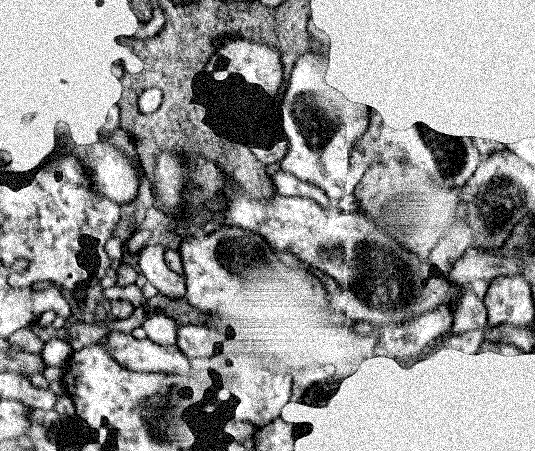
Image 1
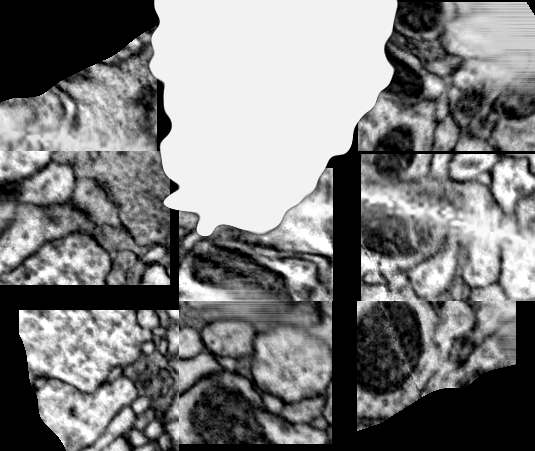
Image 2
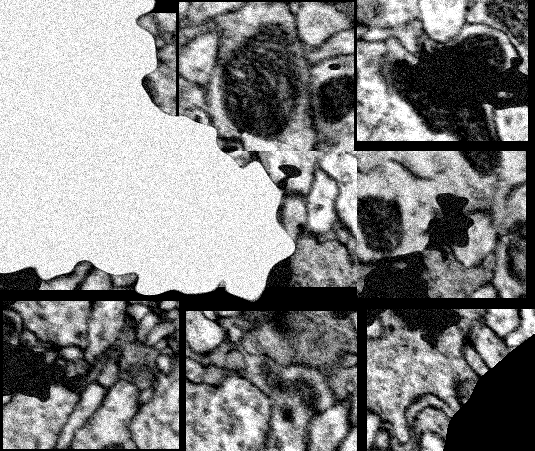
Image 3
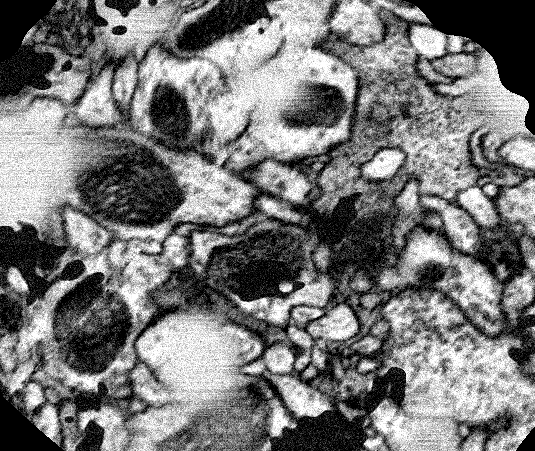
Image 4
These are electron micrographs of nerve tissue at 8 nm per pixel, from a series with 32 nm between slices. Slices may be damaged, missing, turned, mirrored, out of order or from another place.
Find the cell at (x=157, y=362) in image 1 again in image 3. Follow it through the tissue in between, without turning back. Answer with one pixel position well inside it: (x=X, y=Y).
(x=106, y=315)

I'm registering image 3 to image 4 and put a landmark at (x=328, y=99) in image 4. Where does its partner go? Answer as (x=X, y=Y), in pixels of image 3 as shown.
(x=391, y=238)

